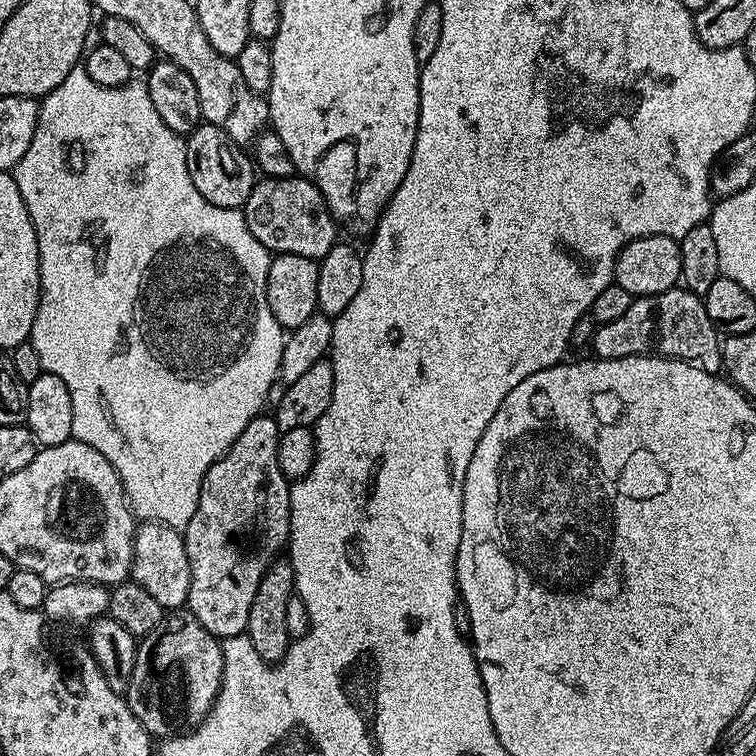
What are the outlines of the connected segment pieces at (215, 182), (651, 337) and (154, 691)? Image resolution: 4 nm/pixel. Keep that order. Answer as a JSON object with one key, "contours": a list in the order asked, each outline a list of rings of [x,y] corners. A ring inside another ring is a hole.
{"contours":[[[[201,123],[186,137],[186,170],[190,170],[190,179],[198,194],[214,206],[243,209],[250,190],[256,185],[258,173],[249,153],[241,145],[235,144],[218,126]]],[[[683,286],[653,296],[637,296],[630,310],[609,324],[599,325],[590,341],[595,355],[602,360],[621,360],[627,356],[655,354],[691,362],[706,372],[719,373],[722,368],[721,337],[706,314],[701,297]]],[[[187,610],[169,611],[150,630],[150,634],[139,637],[134,658],[134,670],[130,674],[126,699],[134,718],[138,718],[140,725],[153,738],[171,738],[181,730],[197,728],[208,716],[212,703],[222,682],[222,644],[217,637],[212,636],[194,618],[194,614]]]]}

